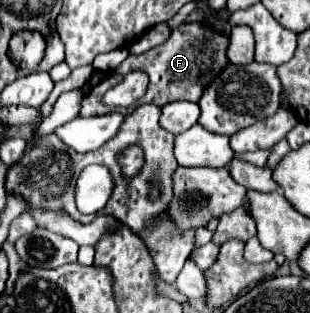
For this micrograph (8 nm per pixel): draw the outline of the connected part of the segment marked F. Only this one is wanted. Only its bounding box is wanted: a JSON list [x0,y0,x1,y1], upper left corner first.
[80,23,228,117]

